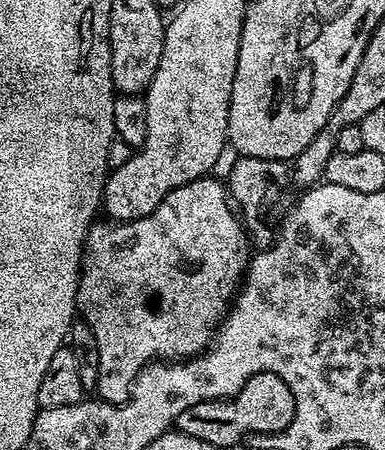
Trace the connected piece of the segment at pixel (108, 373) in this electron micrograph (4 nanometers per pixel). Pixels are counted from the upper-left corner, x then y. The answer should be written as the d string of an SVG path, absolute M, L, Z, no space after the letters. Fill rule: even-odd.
M213 176L197 177L195 181L189 181L186 185L176 187L158 206L156 211L146 213L135 221L124 221L121 223L95 223L91 225L89 233L86 234L84 248L82 250L82 264L78 278L78 303L77 312L81 320L92 331L96 339L96 351L98 352L98 383L96 393L101 400L121 403L130 394L130 387L136 375L141 369L158 359L185 359L200 353L206 346L211 344L220 322L228 312L228 300L233 298L240 282L244 277L244 270L248 264L248 252L246 253L246 237L243 222L239 214L232 208L228 200L226 186L221 180L213 181Z

